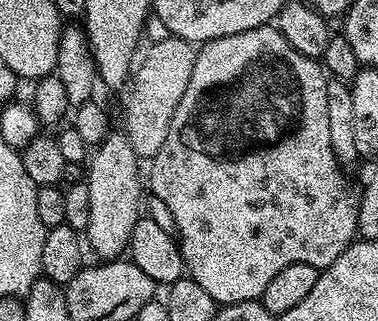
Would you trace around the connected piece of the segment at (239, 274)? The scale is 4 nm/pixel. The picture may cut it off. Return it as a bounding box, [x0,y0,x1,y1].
[146,25,360,305]

